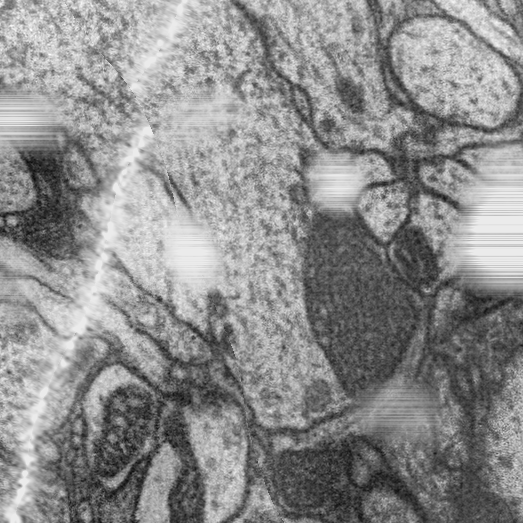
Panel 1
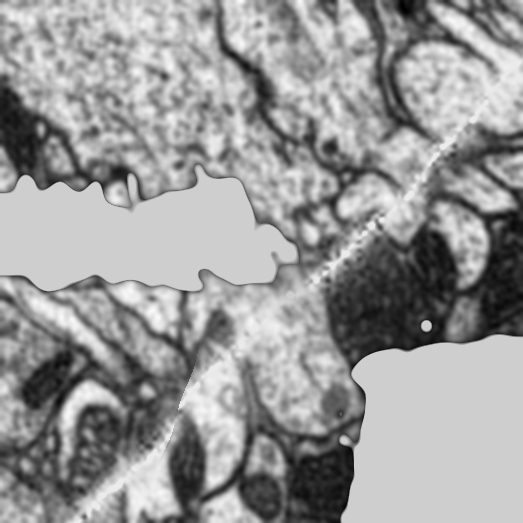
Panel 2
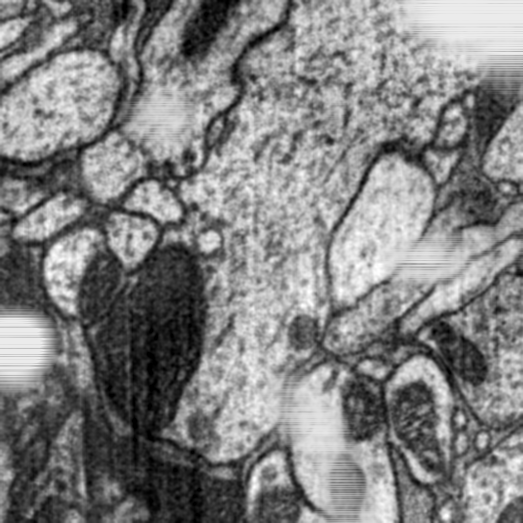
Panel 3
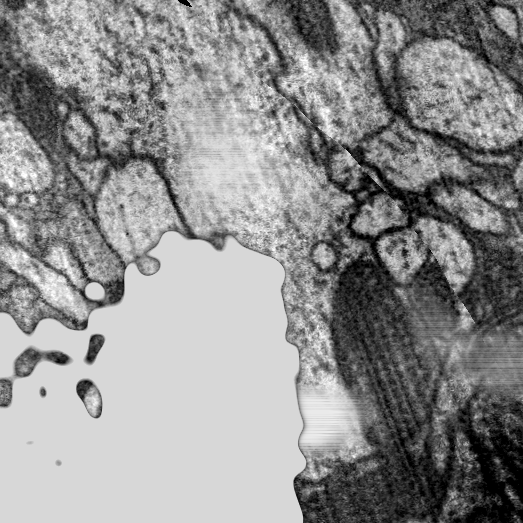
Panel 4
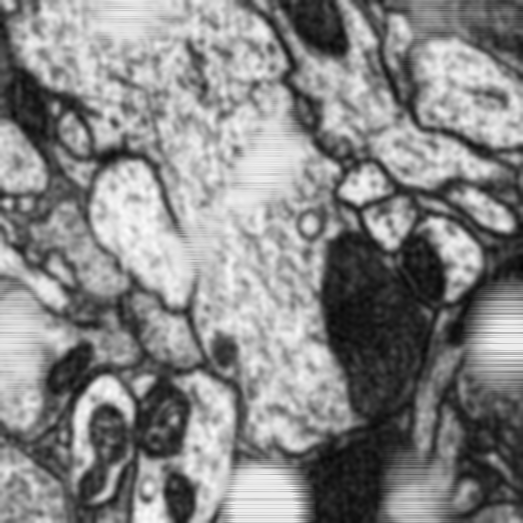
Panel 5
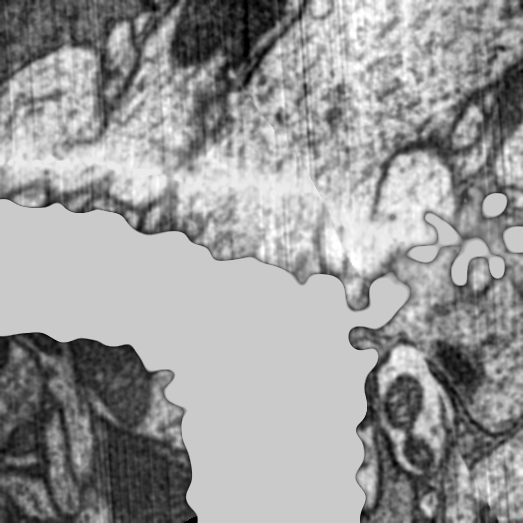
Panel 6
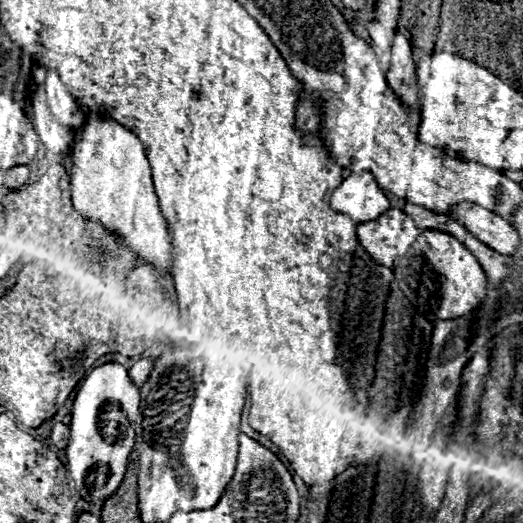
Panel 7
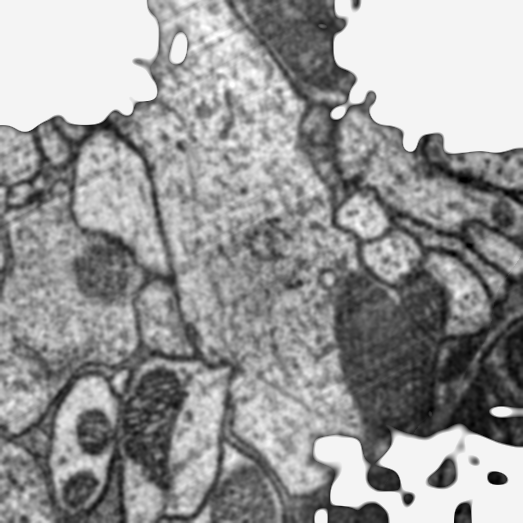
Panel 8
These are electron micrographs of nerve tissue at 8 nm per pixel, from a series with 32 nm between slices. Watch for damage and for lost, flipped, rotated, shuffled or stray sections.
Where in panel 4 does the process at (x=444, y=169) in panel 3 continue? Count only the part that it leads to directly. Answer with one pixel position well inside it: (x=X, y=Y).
(x=90, y=172)

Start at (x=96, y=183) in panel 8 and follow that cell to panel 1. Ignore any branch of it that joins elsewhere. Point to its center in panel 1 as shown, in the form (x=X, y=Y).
(x=160, y=247)

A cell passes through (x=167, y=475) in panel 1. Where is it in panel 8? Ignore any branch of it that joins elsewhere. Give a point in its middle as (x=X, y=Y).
(x=165, y=476)

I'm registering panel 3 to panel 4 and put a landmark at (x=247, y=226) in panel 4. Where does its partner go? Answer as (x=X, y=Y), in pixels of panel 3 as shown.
(x=285, y=212)

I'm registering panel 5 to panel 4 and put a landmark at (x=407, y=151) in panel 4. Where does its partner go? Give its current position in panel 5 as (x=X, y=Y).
(x=413, y=147)

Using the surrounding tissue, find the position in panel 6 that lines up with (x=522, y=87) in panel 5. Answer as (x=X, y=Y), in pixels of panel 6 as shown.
(x=0, y=94)

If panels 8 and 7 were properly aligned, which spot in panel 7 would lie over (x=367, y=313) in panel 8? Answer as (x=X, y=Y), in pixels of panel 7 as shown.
(x=364, y=295)

